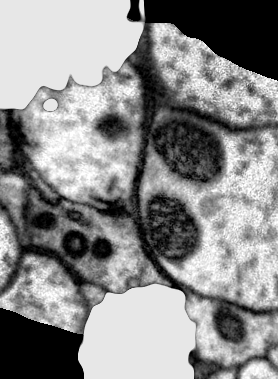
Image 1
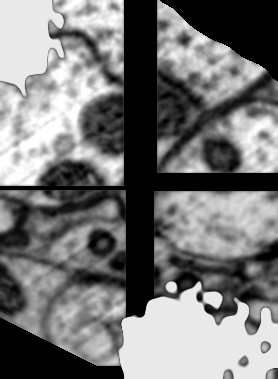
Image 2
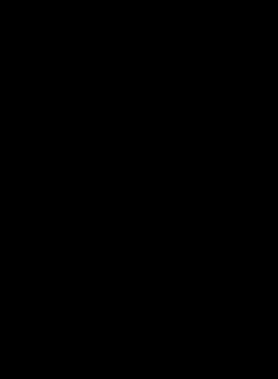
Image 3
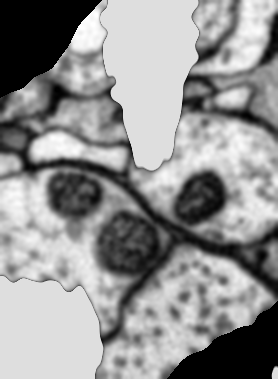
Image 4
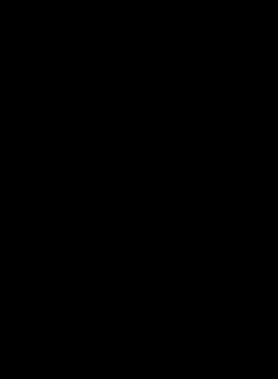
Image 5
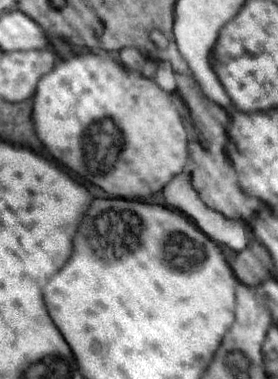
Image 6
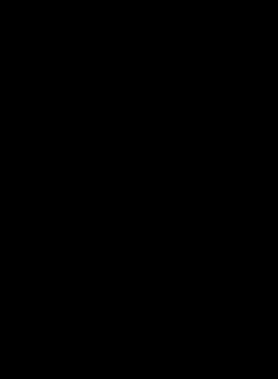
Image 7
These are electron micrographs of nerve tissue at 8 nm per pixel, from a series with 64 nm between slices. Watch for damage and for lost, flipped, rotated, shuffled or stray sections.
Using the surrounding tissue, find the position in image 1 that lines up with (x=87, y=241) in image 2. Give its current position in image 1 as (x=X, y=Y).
(x=111, y=260)

